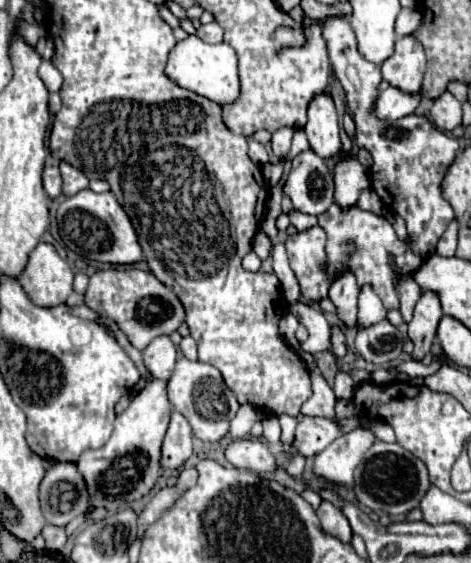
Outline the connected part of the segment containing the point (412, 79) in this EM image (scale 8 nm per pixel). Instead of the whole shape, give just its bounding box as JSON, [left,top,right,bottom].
[381,36,425,92]

